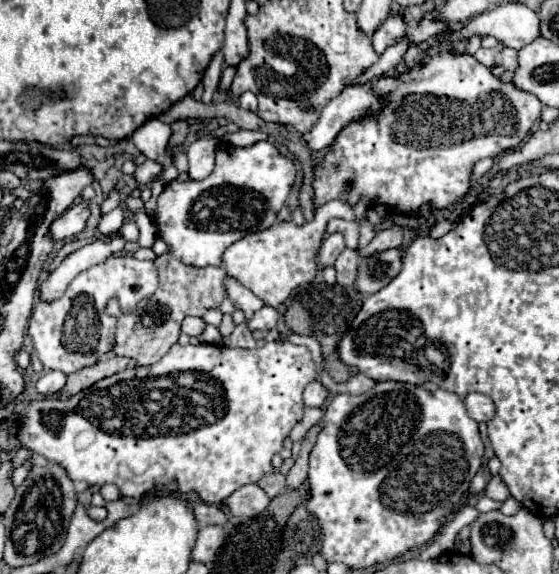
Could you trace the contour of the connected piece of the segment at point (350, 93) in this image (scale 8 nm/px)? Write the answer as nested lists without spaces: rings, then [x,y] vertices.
[[[368,82],[364,86],[348,86],[342,90],[340,96],[332,98],[322,108],[318,122],[304,136],[308,148],[314,152],[328,148],[332,144],[332,140],[336,138],[336,132],[340,132],[340,128],[344,124],[348,124],[348,120],[362,116],[366,110],[376,112],[376,108],[380,108],[382,100],[372,96],[372,86],[374,86],[374,82]]]

